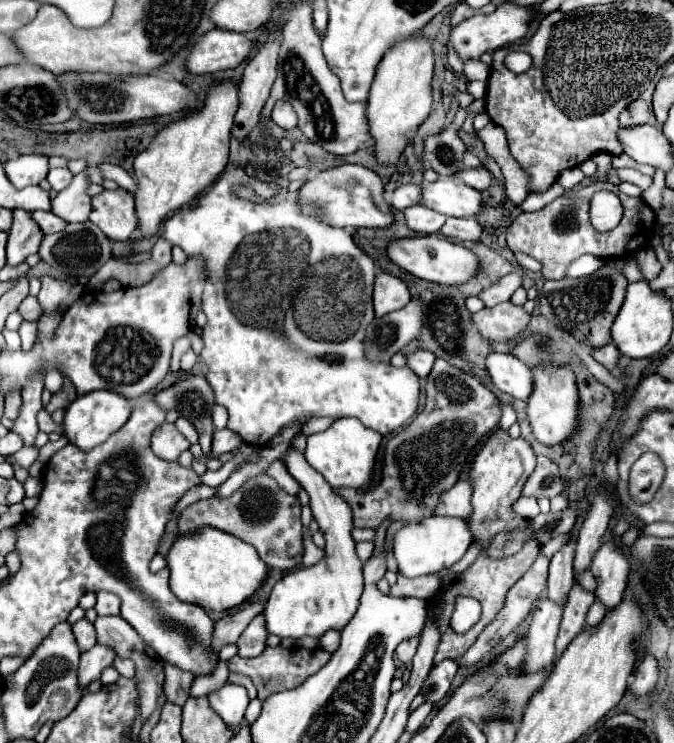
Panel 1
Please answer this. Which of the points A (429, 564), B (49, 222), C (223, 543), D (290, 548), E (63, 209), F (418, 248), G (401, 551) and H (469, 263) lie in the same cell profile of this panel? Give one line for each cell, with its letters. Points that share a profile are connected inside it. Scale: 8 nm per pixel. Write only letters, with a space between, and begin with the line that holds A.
A G
B
C
D
E
F H

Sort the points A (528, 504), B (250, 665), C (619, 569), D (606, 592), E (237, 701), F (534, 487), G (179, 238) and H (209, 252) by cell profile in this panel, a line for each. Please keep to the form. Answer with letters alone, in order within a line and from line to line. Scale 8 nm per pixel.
A
B
C D
E
F
G H

